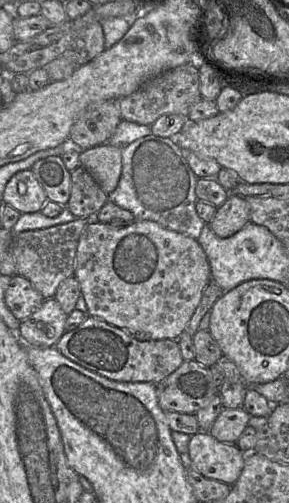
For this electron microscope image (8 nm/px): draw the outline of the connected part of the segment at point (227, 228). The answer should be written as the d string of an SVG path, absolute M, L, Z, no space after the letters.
M229 194L208 225L216 236L224 239L236 234L249 222L249 211L244 197Z

